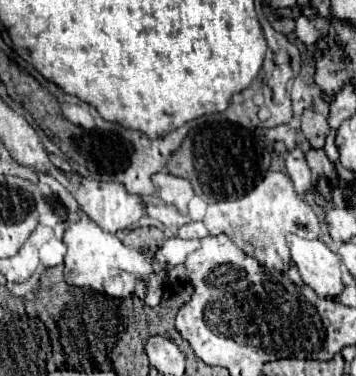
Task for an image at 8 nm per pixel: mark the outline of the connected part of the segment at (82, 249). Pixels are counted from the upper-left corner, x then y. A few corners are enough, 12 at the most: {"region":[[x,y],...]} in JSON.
{"region":[[87,215],[71,223],[65,281],[125,299],[135,279],[199,249],[177,232],[157,251],[125,247]]}

